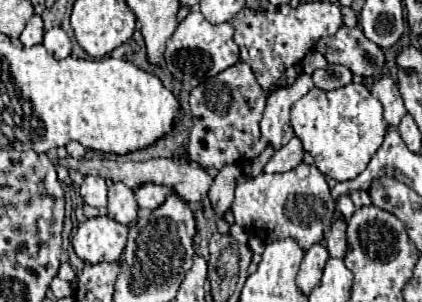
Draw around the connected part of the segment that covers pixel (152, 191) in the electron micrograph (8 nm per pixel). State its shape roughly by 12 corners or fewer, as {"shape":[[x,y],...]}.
{"shape":[[143,183],[133,193],[141,209],[153,211],[167,199],[169,189]]}

